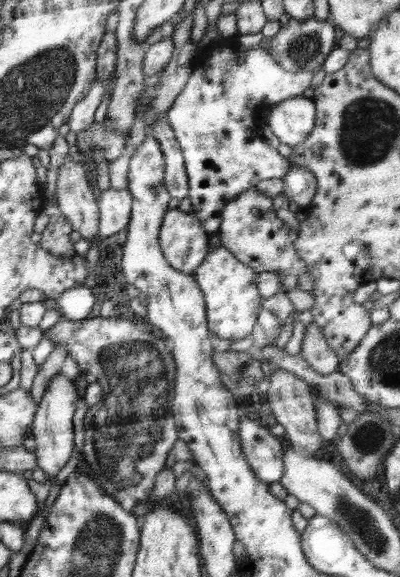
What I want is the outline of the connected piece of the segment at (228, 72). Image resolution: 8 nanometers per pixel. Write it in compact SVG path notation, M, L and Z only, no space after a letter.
M267 41L257 48L249 48L249 51L239 49L239 45L219 47L219 53L221 53L219 61L221 65L209 65L205 77L199 77L197 69L191 70L183 90L166 112L184 158L189 187L188 198L193 207L192 214L201 222L208 235L218 234L221 211L233 197L257 186L261 181L282 179L288 173L288 159L285 159L278 149L273 149L266 143L257 114L261 109L269 109L271 105L277 106L285 99L302 96L305 89L313 85L312 79L315 73L311 70L290 72L281 67L268 51Z

